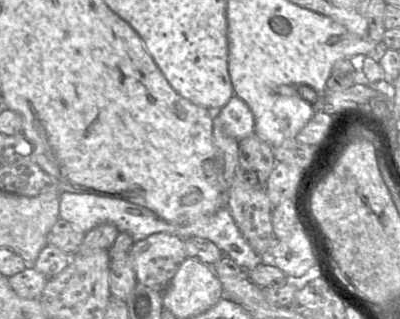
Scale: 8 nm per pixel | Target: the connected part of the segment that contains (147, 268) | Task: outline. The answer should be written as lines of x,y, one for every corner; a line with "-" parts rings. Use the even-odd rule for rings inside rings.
154,233
134,242
129,255
137,283
163,293
186,259
184,240
168,233

